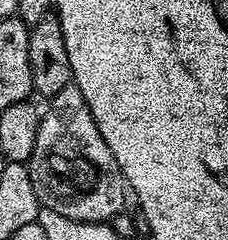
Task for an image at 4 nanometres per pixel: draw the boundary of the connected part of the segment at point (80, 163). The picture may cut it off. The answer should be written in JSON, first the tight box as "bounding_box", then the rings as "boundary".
{"bounding_box":[27,82,126,224],"boundary":[[[73,82],[49,99],[50,108],[41,115],[41,124],[37,130],[36,147],[27,163],[33,190],[42,208],[55,210],[72,221],[90,221],[93,224],[107,223],[125,209],[126,185],[122,178],[119,163],[108,149],[108,144],[100,135],[92,112],[84,94]]]}

